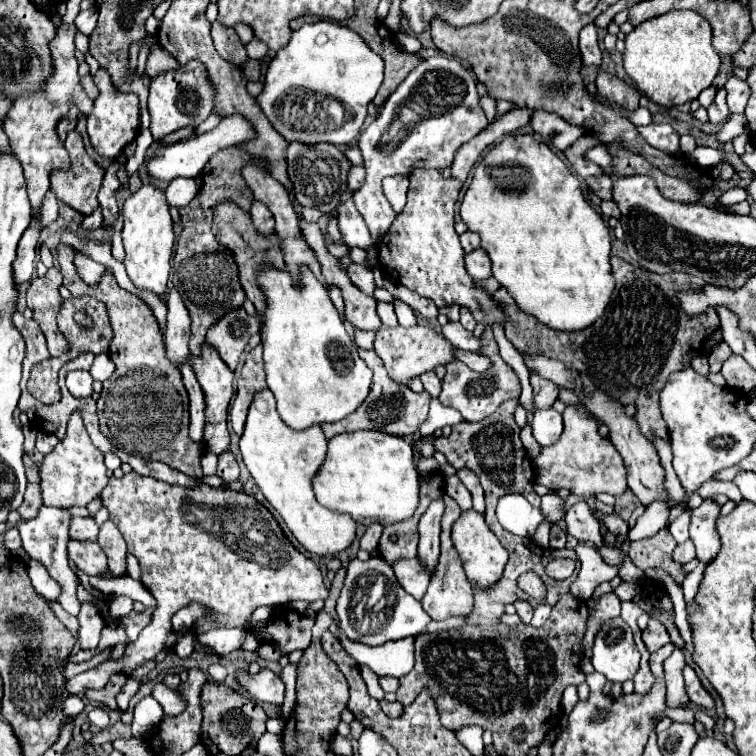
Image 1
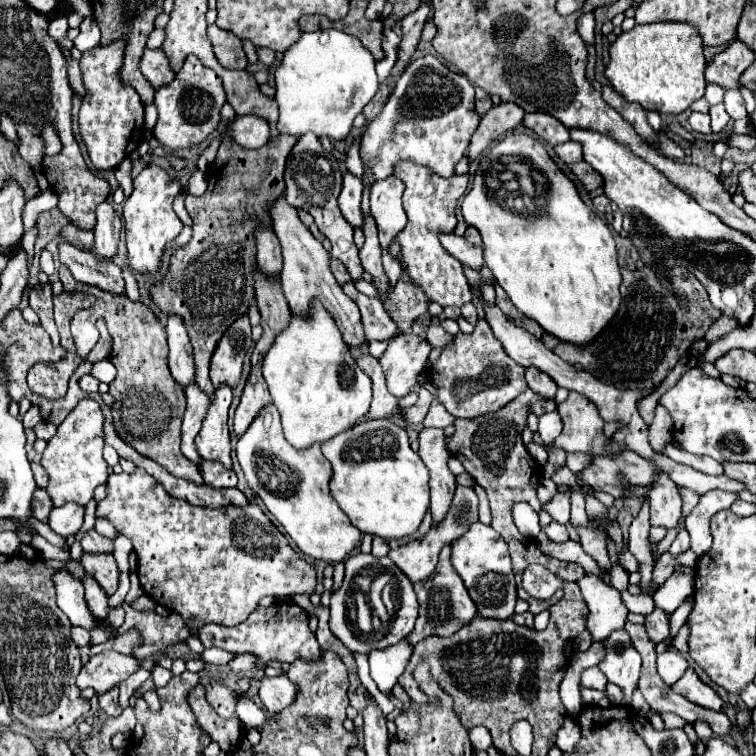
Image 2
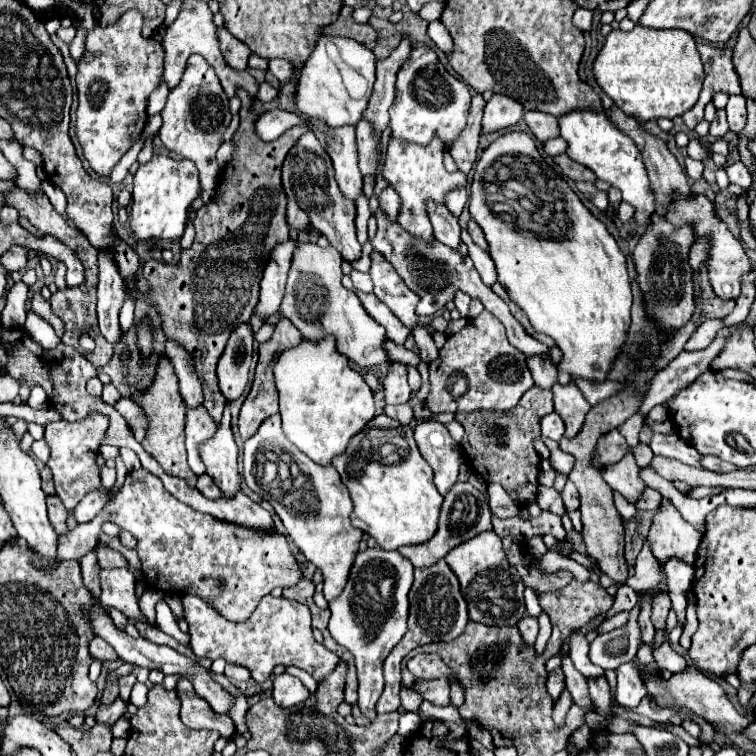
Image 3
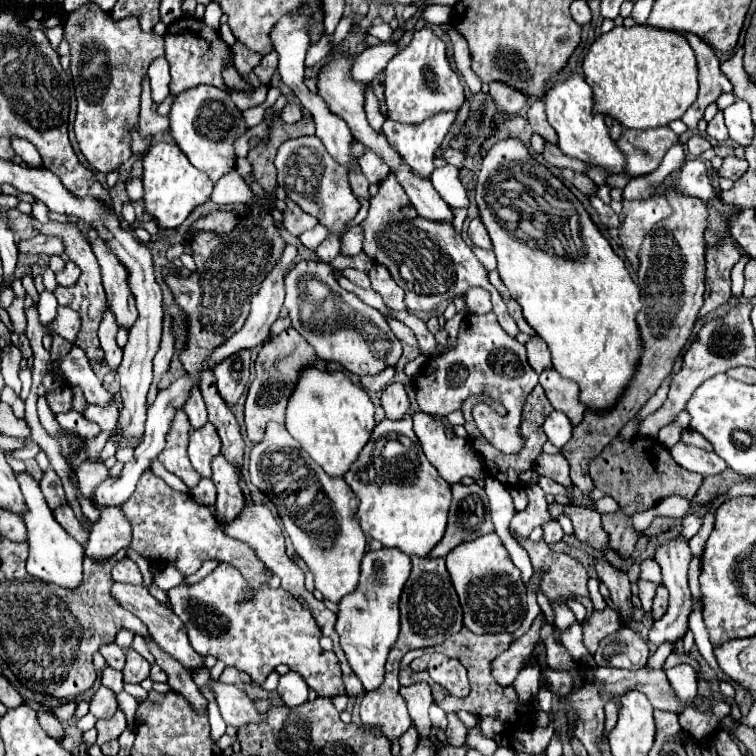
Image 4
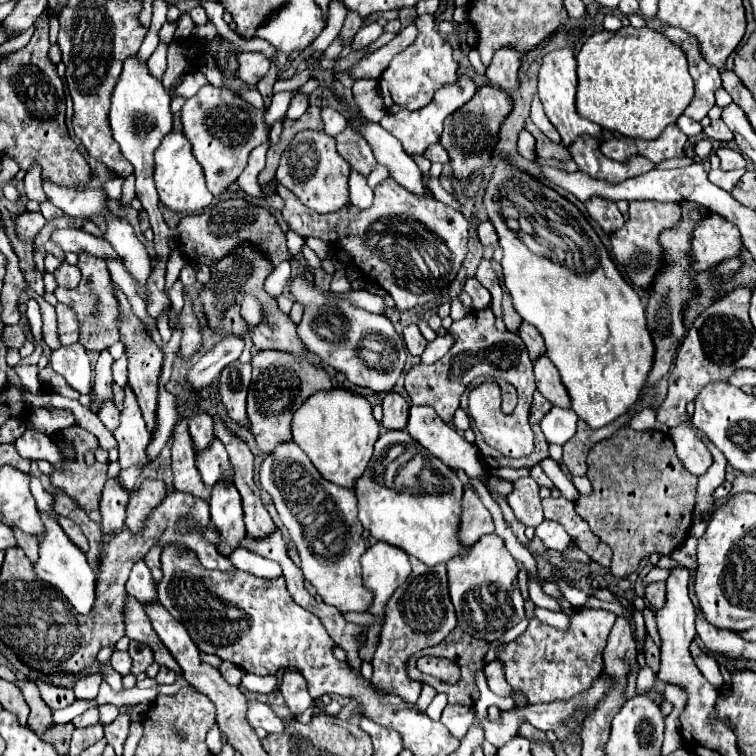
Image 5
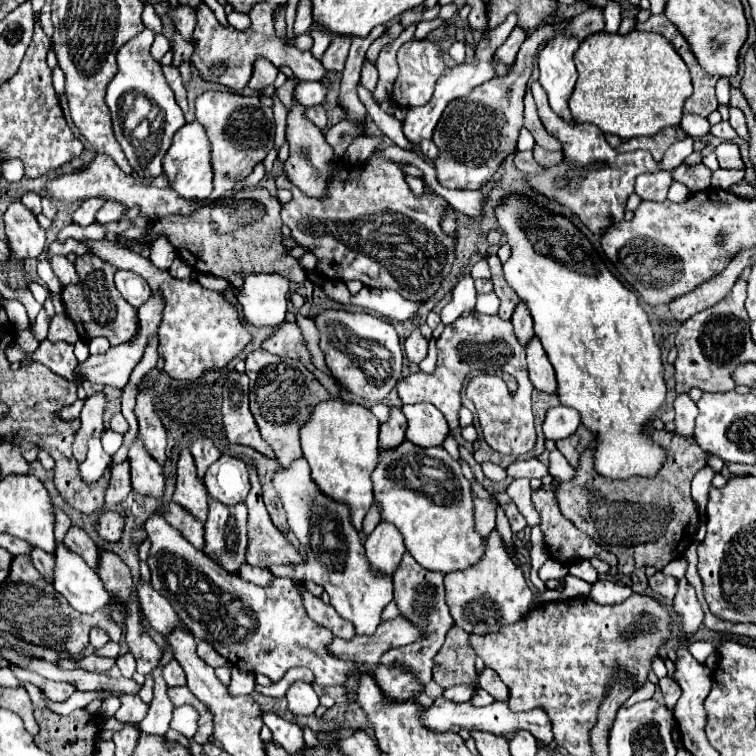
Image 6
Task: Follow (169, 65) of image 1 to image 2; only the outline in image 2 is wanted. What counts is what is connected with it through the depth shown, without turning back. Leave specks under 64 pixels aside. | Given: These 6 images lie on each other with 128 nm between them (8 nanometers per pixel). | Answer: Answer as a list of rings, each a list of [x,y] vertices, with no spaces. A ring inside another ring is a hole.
[[[144,48],[144,54],[142,54],[138,66],[140,66],[140,72],[144,74],[144,78],[152,86],[162,88],[166,82],[174,80],[174,72],[168,68],[168,58],[164,56],[162,48],[156,48],[156,50]]]

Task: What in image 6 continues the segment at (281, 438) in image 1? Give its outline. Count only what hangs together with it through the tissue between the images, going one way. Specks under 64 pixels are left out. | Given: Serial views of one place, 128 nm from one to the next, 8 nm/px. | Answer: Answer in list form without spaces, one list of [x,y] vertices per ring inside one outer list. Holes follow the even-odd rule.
[[[304,458],[296,460],[296,464],[288,468],[278,470],[274,476],[274,488],[288,514],[290,530],[298,536],[306,550],[306,564],[272,565],[268,569],[276,577],[288,577],[302,583],[312,580],[320,584],[328,592],[330,604],[336,608],[336,612],[354,624],[356,634],[372,636],[382,622],[380,614],[384,606],[394,598],[394,584],[392,576],[372,572],[372,566],[364,554],[364,544],[348,522],[348,508],[318,492],[316,484],[312,484],[310,468]]]

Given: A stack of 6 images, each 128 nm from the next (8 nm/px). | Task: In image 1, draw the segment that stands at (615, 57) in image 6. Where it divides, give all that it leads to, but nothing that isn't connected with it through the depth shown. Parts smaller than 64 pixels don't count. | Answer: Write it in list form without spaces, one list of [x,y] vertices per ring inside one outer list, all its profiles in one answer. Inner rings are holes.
[[[676,10],[638,24],[624,40],[624,72],[638,90],[660,106],[680,106],[698,98],[708,88],[720,68],[720,56],[712,46],[708,20],[692,10]]]

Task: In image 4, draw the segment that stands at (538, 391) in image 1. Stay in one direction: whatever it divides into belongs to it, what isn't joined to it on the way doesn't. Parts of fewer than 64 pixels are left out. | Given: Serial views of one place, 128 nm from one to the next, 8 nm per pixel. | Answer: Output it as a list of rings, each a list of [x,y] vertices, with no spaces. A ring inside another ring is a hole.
[[[532,336],[528,342],[526,342],[526,348],[528,348],[528,362],[530,366],[540,374],[544,368],[550,368],[552,362],[550,362],[550,350],[546,346],[546,342],[540,338],[540,336]]]

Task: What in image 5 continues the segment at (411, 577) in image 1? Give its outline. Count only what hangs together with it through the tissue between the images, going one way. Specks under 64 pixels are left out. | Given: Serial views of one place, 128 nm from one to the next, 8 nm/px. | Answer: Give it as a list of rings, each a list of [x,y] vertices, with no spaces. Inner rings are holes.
[[[466,486],[464,498],[462,498],[464,516],[462,516],[462,526],[460,526],[460,540],[464,540],[464,544],[468,544],[468,546],[476,544],[480,536],[494,532],[494,522],[492,522],[490,512],[484,508],[478,508],[478,506],[480,506],[480,502],[474,500],[472,488]]]

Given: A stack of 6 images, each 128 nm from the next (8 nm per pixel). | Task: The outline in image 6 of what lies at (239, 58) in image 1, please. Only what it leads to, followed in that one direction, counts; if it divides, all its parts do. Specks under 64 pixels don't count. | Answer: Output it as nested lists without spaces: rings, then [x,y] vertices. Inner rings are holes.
[[[256,60],[256,68],[254,68],[254,76],[248,82],[248,88],[260,92],[266,86],[270,86],[278,76],[278,68],[270,62],[270,60]]]

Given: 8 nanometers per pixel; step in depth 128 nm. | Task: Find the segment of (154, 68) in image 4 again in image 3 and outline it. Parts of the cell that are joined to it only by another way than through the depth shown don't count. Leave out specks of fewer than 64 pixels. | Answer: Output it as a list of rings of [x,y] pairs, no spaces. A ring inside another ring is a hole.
[[[160,82],[160,86],[158,86],[158,88],[150,94],[150,98],[148,98],[148,108],[146,108],[148,116],[162,112],[162,108],[164,108],[164,104],[166,104],[166,98],[168,98],[168,92],[170,92],[168,84],[166,84],[166,82]]]

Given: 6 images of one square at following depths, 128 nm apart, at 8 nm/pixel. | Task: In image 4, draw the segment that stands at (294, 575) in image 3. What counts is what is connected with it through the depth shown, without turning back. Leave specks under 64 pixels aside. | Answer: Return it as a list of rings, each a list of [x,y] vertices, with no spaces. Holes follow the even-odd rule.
[[[144,472],[134,494],[122,506],[132,526],[130,548],[146,556],[150,562],[168,564],[174,560],[178,570],[184,576],[190,576],[202,566],[204,560],[218,560],[238,568],[248,580],[250,590],[256,590],[260,584],[268,582],[270,576],[266,572],[266,566],[252,552],[252,548],[248,548],[248,544],[240,544],[238,540],[226,536],[220,524],[216,524],[210,508],[198,506],[188,494],[172,490],[162,478],[154,476],[152,472]]]

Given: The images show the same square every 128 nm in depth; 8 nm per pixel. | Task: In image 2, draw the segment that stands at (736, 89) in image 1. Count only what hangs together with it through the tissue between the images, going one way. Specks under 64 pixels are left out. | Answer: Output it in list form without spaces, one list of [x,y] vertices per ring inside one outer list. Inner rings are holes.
[[[728,90],[724,96],[724,106],[726,106],[726,112],[730,114],[732,120],[746,118],[746,108],[744,108],[744,100],[742,100],[740,90]]]

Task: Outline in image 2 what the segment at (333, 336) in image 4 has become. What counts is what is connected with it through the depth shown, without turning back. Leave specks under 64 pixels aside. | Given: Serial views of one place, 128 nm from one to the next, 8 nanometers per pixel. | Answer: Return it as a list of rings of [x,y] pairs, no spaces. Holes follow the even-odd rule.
[[[284,196],[280,200],[276,200],[276,204],[272,206],[272,220],[274,220],[274,232],[280,238],[282,254],[284,254],[284,268],[282,268],[280,284],[282,284],[282,294],[288,300],[290,312],[298,318],[306,316],[310,312],[310,304],[314,300],[318,300],[332,314],[334,322],[338,324],[338,328],[342,332],[342,340],[348,344],[348,348],[354,350],[354,348],[366,346],[368,340],[364,336],[358,306],[352,298],[348,298],[342,292],[340,284],[336,282],[332,270],[330,270],[330,252],[326,252],[322,242],[318,242],[312,236],[312,232],[300,222],[296,208],[286,204]]]

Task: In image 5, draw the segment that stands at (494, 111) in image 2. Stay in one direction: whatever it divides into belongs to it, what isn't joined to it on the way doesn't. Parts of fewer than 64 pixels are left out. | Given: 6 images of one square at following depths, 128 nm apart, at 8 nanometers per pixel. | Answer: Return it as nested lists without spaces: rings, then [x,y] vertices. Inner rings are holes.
[[[514,46],[500,48],[490,66],[486,68],[486,76],[492,84],[498,84],[502,90],[510,92],[518,88],[518,70],[520,70],[520,52]]]

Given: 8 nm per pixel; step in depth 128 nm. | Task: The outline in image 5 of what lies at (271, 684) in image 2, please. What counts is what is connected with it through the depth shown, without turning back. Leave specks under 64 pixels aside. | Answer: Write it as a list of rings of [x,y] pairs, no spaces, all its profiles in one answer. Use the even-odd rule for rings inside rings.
[[[286,672],[284,678],[282,678],[282,686],[280,686],[280,692],[290,708],[290,712],[294,716],[302,714],[306,708],[312,706],[312,698],[308,694],[308,688],[306,688],[306,680],[304,676],[300,676],[298,672]]]

